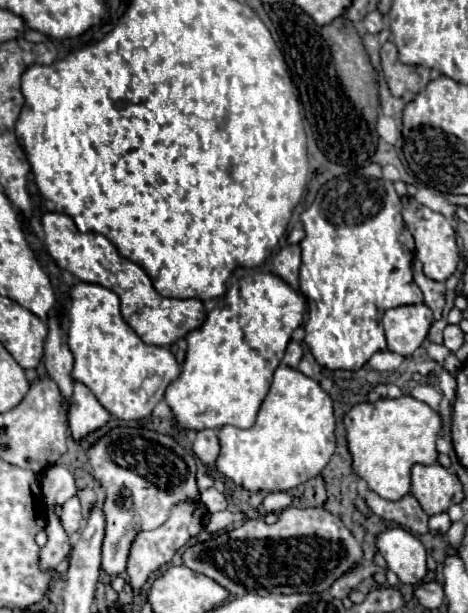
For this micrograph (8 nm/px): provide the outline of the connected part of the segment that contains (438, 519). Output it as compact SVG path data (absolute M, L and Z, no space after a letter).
M442 512L442 514L434 514L434 516L430 516L430 522L428 522L428 526L430 526L430 532L432 534L446 534L448 532L448 528L450 528L450 518L448 518L448 514L446 512Z

